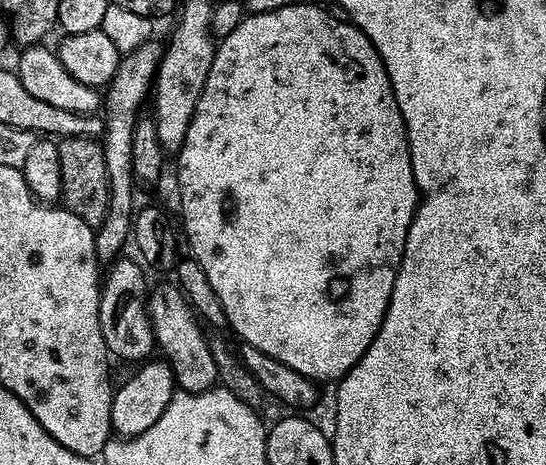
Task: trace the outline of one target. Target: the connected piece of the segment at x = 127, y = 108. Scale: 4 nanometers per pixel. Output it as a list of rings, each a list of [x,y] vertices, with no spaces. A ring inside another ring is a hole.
[[[150,40],[138,46],[137,49],[126,53],[120,62],[116,74],[106,87],[103,96],[104,133],[101,145],[104,152],[104,162],[107,164],[109,177],[109,207],[103,224],[95,230],[95,252],[98,263],[112,264],[117,261],[121,250],[131,238],[135,205],[133,206],[133,157],[131,156],[131,142],[134,140],[134,129],[140,108],[148,99],[152,89],[158,64],[164,54],[162,43]],[[121,250],[121,251],[120,251]]]

